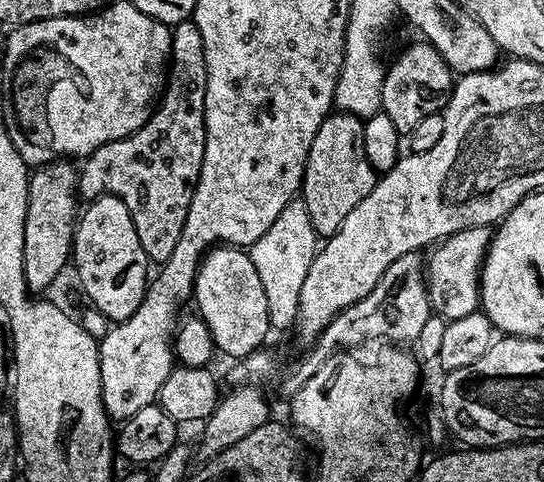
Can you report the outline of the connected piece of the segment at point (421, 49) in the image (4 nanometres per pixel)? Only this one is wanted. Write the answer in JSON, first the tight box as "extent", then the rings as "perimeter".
{"extent":[381,42,453,133],"perimeter":[[[418,42],[409,44],[392,65],[390,63],[386,68],[383,77],[381,111],[388,115],[400,133],[410,133],[413,129],[417,129],[420,121],[425,121],[425,117],[430,115],[440,114],[451,100],[453,86],[451,66],[443,60],[441,53],[437,53],[432,43]]]}

